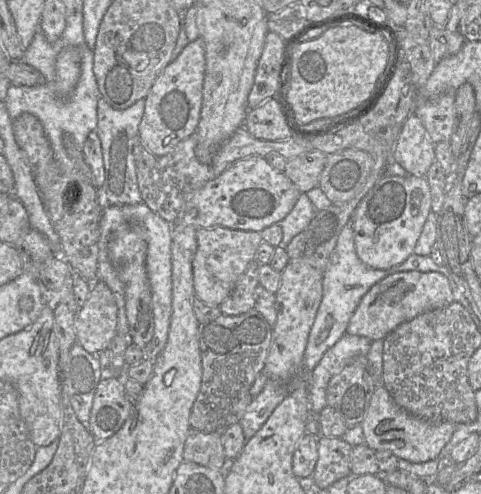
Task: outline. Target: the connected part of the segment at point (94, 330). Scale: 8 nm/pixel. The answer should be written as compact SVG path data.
M103 281L91 285L89 296L75 314L76 343L92 355L108 349L117 335L118 308Z

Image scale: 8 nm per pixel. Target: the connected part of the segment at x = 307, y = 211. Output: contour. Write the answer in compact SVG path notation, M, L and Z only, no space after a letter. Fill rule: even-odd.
M301 193L293 209L281 222L277 223L283 232L283 238L279 246L286 249L290 241L306 229L316 211L306 193Z

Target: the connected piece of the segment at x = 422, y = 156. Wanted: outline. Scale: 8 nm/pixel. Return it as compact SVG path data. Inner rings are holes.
M411 114L403 123L392 159L409 174L426 177L435 158L435 144L431 140L422 121Z

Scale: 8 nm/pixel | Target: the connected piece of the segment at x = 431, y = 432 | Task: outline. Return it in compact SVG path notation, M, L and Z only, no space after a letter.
M377 386L372 395L366 416L361 422L365 444L374 451L390 451L397 458L411 463L435 459L450 441L455 424L435 423L415 417L398 406L385 386Z

